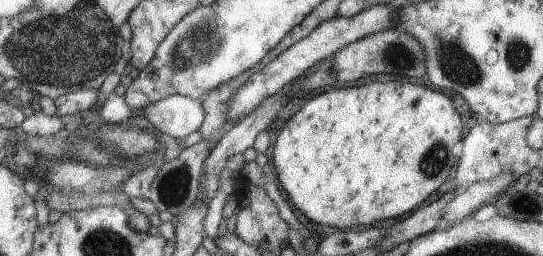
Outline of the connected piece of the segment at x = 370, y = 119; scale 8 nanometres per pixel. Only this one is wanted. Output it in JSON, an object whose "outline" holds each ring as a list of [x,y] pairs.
{"outline":[[[369,81],[357,87],[313,95],[280,129],[271,161],[282,191],[313,223],[339,229],[393,219],[429,197],[455,165],[451,147],[461,139],[461,119],[451,101],[435,89],[399,81]]]}

